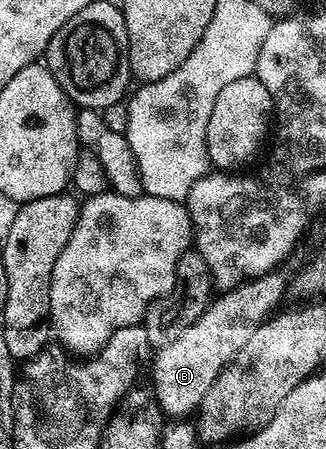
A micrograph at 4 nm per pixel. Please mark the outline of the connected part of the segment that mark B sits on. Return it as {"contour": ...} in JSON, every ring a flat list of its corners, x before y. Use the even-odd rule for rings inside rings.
{"contour":[[280,274,246,280,236,288,221,291,194,326,186,326,170,346,159,349,151,357,150,365,151,391,161,413,165,417,176,416,172,418,188,418,191,412,193,415,202,398,206,398,206,390,214,386,220,371,235,358,242,346,246,346,246,342,250,342,254,330,258,330,281,307,280,299,285,299,285,296,286,280]]}

